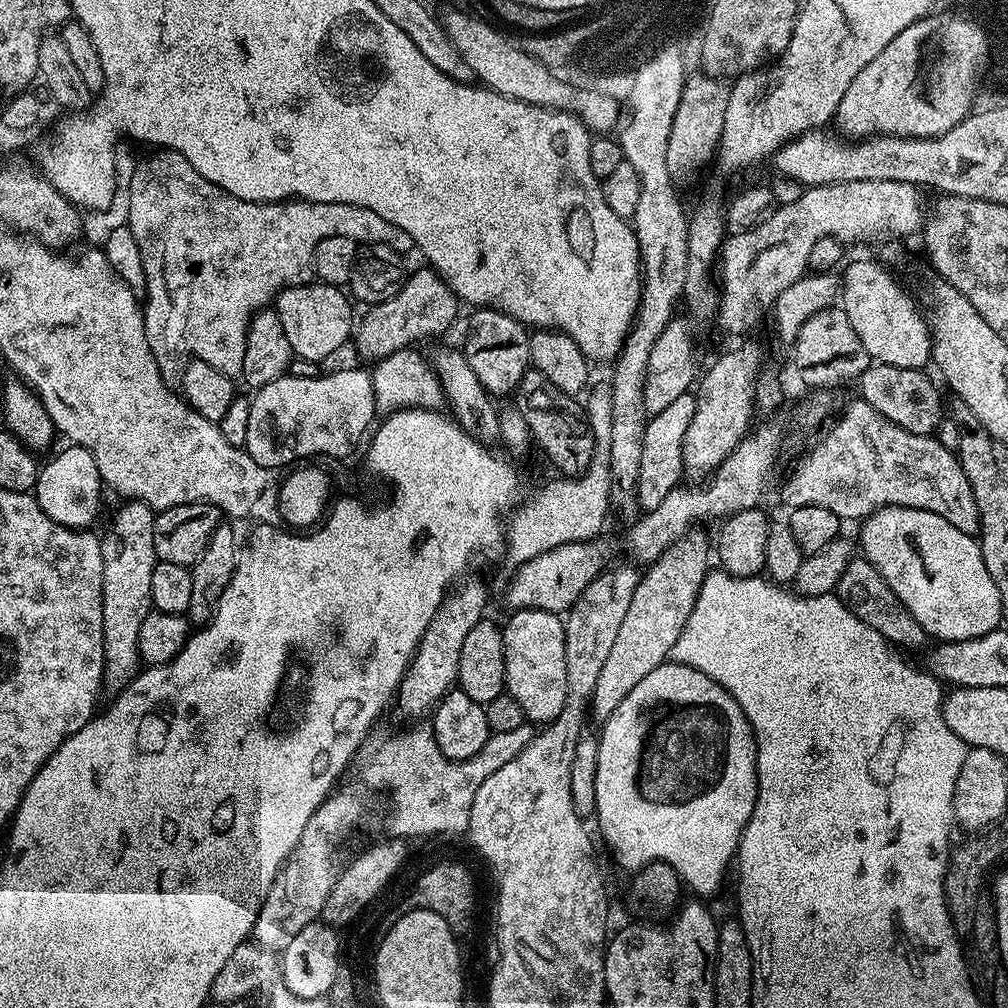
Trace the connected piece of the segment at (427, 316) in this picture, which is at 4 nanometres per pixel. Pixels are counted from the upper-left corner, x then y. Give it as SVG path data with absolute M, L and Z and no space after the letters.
M421 266L416 273L409 275L404 285L394 294L394 298L386 298L386 302L371 305L364 317L359 317L354 328L354 344L356 352L364 360L375 362L386 358L403 348L412 348L415 340L424 340L427 336L440 336L456 320L462 309L450 286L432 268Z

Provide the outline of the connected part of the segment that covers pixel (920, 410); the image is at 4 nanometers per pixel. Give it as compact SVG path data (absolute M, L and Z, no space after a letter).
M873 363L860 375L859 395L870 406L874 406L874 410L878 410L882 418L902 426L902 430L908 430L910 434L930 436L940 427L940 421L945 419L946 404L940 401L936 384L926 373L927 371L919 368L899 368Z

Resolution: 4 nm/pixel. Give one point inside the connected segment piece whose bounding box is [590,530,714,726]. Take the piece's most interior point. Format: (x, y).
(667, 592)

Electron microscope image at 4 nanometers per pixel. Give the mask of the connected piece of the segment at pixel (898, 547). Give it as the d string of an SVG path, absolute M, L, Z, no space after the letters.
M887 504L885 508L871 512L859 528L860 544L864 547L863 559L870 561L878 570L878 574L886 578L890 590L894 590L894 594L898 594L898 598L907 606L910 614L918 618L929 637L940 642L973 640L1001 627L998 586L994 586L994 578L990 578L990 570L986 570L986 562L982 558L977 537L962 534L958 526L950 526L946 518L930 510L893 504Z

